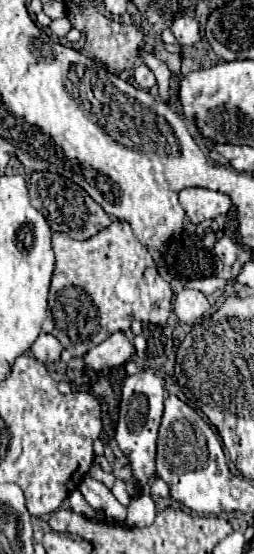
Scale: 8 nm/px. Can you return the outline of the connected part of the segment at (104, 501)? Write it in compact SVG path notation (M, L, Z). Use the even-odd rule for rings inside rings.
M86 476L80 484L80 492L86 498L86 502L94 510L102 510L108 520L114 520L114 522L124 522L126 520L126 506L122 506L102 482Z

